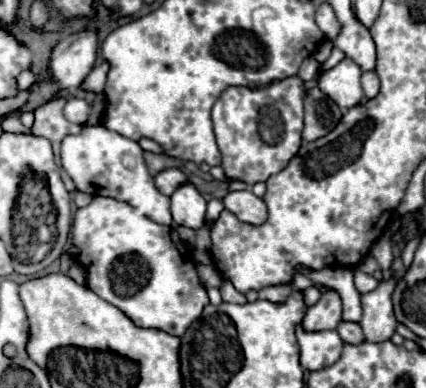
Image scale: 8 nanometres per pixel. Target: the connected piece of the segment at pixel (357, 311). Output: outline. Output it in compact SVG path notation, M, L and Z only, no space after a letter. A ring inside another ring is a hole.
M298 268L298 270L312 280L320 280L326 286L332 286L340 294L344 304L344 312L342 312L344 322L360 322L362 316L360 294L354 286L354 276L350 268L324 268L320 272L312 272L306 268Z

